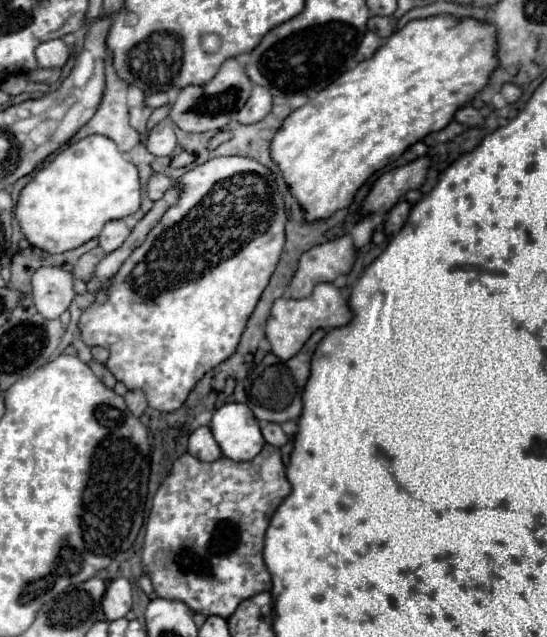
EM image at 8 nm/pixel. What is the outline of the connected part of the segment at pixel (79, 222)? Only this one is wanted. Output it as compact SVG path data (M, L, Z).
M104 135L84 137L40 167L22 189L16 219L26 239L48 253L64 253L100 235L104 223L124 219L140 209L140 177L134 163Z

